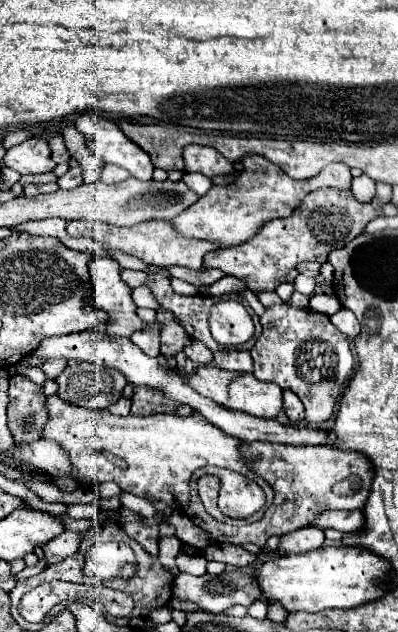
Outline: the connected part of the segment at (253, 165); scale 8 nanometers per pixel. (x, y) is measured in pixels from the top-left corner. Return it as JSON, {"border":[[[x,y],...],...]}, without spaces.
{"border":[[[244,156],[242,158],[242,172],[234,184],[228,186],[212,186],[196,204],[186,208],[180,216],[172,220],[174,228],[186,236],[196,240],[208,240],[218,244],[220,248],[238,246],[250,240],[262,224],[274,220],[274,218],[288,218],[304,200],[306,194],[310,194],[316,188],[340,188],[350,190],[350,168],[342,162],[328,164],[318,176],[308,180],[290,180],[274,162],[262,158],[262,156]]]}

